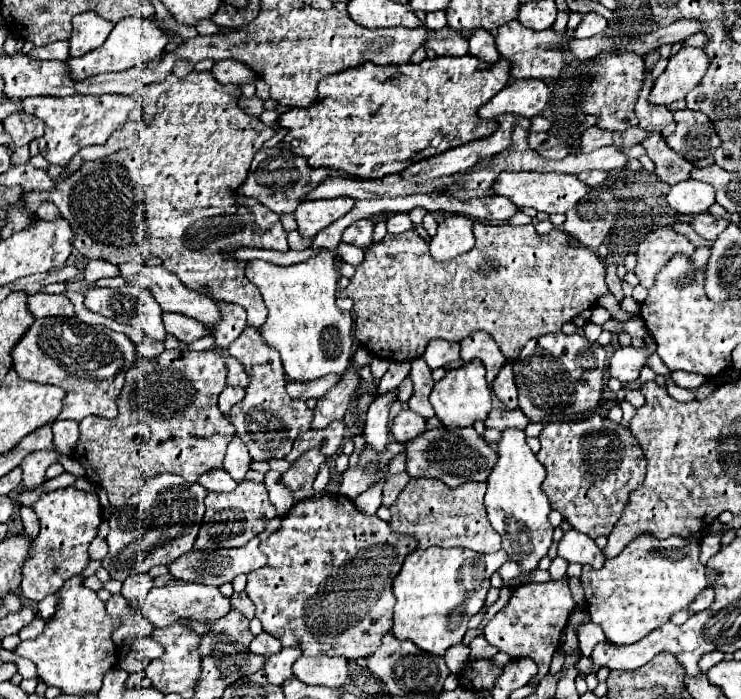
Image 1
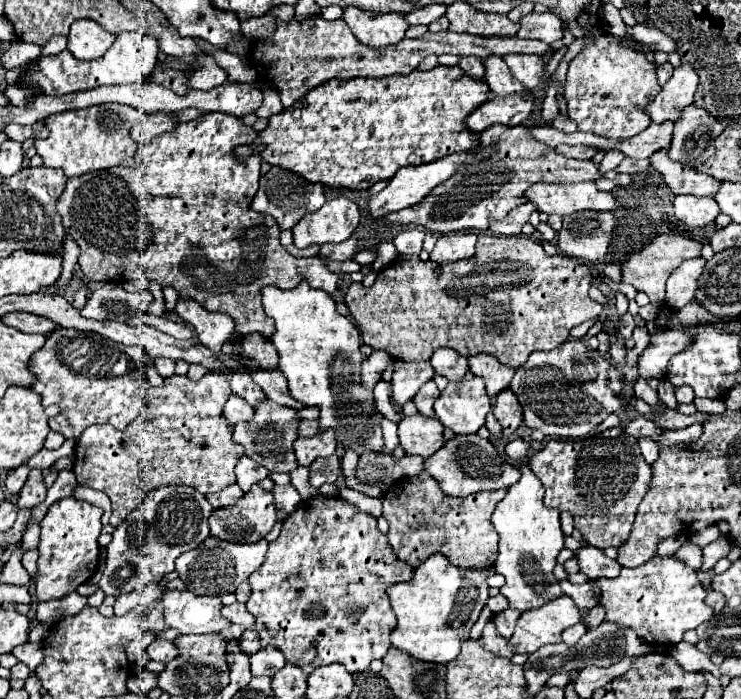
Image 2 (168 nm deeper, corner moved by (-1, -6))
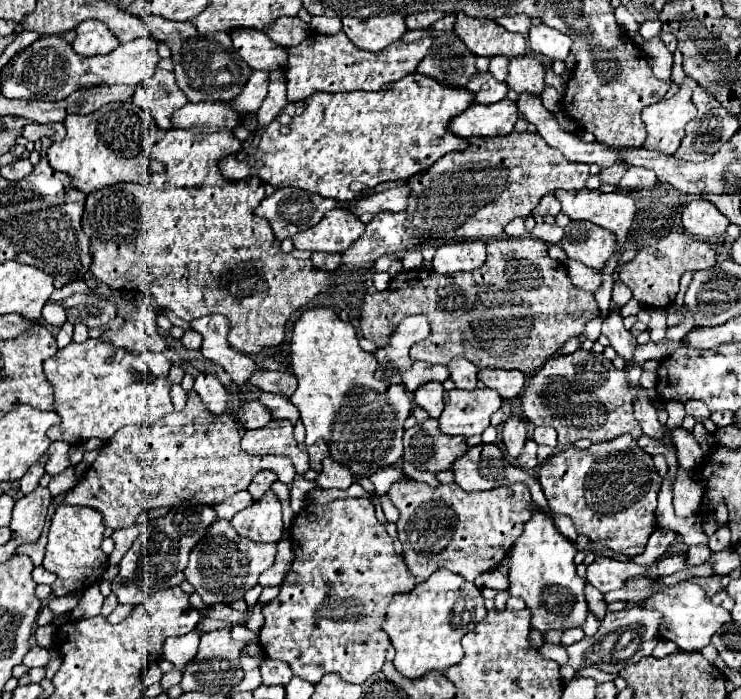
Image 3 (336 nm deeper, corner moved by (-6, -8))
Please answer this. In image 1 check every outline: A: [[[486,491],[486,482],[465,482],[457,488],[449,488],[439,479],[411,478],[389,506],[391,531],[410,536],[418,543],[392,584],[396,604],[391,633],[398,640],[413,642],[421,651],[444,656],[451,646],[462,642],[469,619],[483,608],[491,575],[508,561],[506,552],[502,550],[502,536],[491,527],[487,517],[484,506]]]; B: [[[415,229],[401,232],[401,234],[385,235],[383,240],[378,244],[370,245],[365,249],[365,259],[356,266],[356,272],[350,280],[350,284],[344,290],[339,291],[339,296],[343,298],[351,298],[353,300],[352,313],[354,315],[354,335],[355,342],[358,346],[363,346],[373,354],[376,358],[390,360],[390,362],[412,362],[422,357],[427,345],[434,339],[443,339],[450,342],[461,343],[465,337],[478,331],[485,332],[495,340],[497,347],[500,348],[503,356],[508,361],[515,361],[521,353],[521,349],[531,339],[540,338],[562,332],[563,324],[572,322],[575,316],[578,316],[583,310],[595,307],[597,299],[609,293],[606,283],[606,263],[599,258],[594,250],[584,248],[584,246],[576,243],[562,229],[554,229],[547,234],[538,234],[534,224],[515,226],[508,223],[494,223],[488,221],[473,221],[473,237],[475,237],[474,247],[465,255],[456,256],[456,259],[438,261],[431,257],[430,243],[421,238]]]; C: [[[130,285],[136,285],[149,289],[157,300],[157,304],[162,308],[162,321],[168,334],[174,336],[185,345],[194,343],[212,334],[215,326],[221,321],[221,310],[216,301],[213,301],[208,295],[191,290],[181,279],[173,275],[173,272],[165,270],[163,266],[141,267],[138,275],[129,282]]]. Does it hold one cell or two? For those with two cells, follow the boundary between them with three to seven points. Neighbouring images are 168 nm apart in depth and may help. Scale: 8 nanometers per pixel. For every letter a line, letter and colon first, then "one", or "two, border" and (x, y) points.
A: two, border (416, 549), (424, 549), (430, 545), (465, 547), (482, 553), (501, 549)
B: one
C: two, border (163, 312), (173, 311), (189, 315), (196, 319), (208, 333)

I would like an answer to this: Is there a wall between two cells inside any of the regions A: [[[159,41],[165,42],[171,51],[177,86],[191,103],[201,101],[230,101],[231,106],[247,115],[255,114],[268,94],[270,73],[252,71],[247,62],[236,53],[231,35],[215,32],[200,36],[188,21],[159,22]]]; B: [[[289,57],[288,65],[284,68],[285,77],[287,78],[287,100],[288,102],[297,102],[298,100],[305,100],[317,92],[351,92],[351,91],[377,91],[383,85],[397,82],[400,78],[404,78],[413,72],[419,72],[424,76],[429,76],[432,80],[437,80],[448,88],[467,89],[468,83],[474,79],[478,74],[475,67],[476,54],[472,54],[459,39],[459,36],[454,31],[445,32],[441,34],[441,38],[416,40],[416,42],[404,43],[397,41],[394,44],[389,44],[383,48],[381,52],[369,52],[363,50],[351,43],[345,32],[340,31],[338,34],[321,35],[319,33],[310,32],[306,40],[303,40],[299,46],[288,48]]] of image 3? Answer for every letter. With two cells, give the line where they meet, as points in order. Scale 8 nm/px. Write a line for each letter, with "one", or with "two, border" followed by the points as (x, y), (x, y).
A: two, border (252, 71), (239, 93), (229, 100)
B: two, border (432, 39), (430, 47), (416, 65), (416, 70)

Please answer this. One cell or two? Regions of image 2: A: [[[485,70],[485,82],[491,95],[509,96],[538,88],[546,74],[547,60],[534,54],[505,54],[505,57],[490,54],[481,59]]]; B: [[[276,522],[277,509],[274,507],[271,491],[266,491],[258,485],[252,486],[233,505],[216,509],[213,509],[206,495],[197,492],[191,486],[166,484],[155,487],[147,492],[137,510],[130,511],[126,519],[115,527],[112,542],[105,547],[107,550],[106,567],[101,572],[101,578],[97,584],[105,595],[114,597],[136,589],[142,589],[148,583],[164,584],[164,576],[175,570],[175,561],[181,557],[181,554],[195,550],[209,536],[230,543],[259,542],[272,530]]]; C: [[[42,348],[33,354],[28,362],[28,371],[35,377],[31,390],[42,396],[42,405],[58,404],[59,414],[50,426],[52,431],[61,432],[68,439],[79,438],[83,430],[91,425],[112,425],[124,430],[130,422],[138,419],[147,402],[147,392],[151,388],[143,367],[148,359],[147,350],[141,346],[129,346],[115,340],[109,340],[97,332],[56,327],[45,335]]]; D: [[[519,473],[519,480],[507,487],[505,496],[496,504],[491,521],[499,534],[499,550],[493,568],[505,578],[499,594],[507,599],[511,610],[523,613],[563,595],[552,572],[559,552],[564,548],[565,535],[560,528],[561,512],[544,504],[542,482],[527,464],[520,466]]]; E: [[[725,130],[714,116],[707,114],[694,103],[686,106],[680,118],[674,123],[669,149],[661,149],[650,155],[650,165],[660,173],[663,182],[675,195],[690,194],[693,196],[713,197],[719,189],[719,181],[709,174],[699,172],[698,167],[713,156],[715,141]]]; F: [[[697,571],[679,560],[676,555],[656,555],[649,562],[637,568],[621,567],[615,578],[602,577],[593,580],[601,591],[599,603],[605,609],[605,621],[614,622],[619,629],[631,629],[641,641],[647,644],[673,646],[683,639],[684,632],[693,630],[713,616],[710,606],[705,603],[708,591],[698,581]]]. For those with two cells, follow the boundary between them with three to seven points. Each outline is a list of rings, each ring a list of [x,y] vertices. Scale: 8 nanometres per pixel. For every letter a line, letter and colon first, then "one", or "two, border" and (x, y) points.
A: two, border (503, 57), (509, 72), (528, 89)
B: two, border (213, 509), (207, 517), (211, 535)
C: one
D: one
E: two, border (668, 149), (667, 154), (672, 159), (686, 163), (696, 169)
F: one

